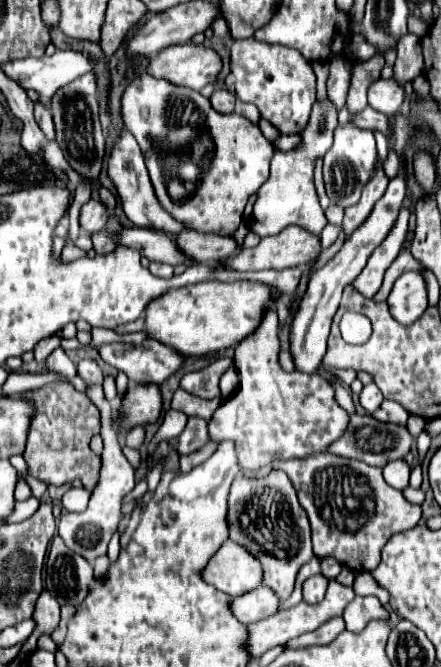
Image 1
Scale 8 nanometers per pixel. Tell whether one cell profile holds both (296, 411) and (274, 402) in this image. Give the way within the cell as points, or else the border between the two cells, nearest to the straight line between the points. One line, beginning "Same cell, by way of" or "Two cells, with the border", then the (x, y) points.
Same cell, by way of (290, 412)

